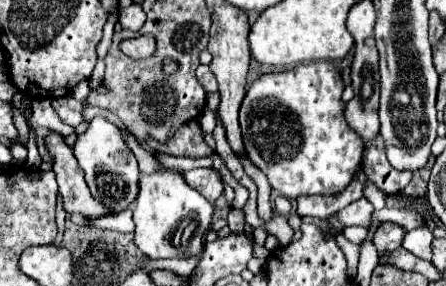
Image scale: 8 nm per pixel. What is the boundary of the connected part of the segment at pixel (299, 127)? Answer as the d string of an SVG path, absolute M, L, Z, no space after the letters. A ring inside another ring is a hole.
M332 63L298 65L286 73L258 77L240 107L244 149L286 199L342 191L358 169L362 143L344 119L344 83Z

